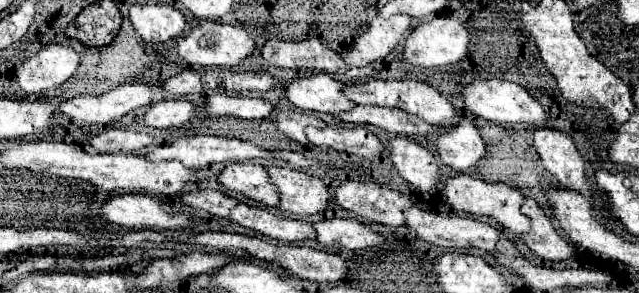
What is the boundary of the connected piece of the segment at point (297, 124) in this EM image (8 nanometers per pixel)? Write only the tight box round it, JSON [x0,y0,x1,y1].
[276,111,326,145]

